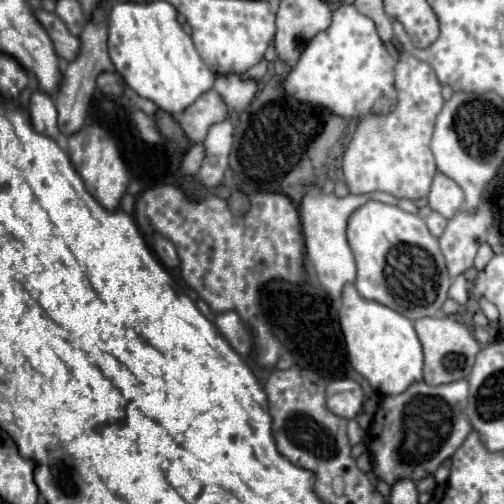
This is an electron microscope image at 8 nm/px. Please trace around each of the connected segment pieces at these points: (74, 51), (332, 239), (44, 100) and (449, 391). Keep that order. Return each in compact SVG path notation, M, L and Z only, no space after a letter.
M34 10L34 16L38 18L38 22L48 32L56 54L62 56L64 60L72 62L80 52L80 40L68 32L66 24L56 14L46 12L46 10Z
M308 184L304 190L302 202L300 202L300 220L302 220L304 240L306 240L306 258L314 266L314 272L316 272L320 284L324 286L324 290L334 300L340 298L344 284L350 284L356 278L354 256L352 256L352 250L346 242L348 216L370 198L384 202L384 192L372 192L372 194L364 194L364 196L348 194L344 198L340 198L332 192L324 192L318 184Z
M34 92L30 98L30 106L28 106L30 118L32 118L32 126L36 128L36 132L46 134L50 138L56 138L60 134L58 130L58 116L56 116L56 106L50 94L46 92Z
M458 380L452 384L430 386L426 382L410 384L402 394L386 396L374 416L366 434L366 444L374 456L376 476L394 484L398 478L422 480L450 458L464 442L472 424L464 412L468 404L468 382Z

